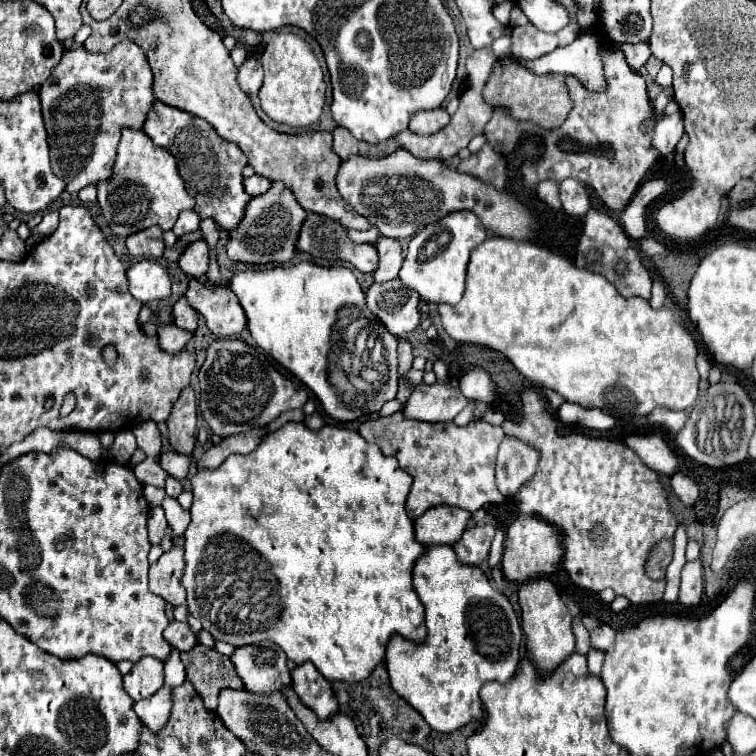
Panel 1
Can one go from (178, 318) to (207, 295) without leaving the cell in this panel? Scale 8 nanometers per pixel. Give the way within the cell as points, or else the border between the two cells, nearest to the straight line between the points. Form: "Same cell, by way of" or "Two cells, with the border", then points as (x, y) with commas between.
Two cells, with the border (184, 297), (187, 299), (187, 302), (193, 308), (195, 308), (195, 310), (197, 310), (197, 312), (200, 314), (202, 322)

